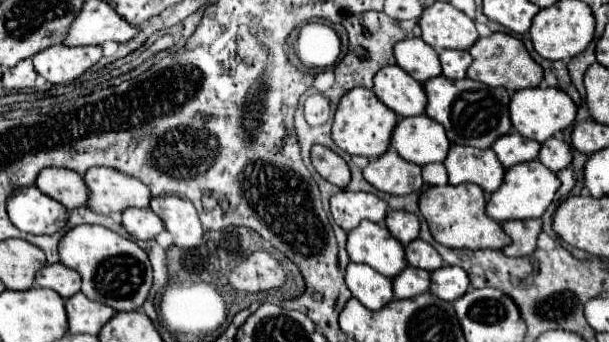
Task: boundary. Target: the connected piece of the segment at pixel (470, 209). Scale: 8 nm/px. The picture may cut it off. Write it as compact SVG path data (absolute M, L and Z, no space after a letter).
M442 185L428 187L418 201L420 213L424 215L430 233L436 241L452 249L502 249L510 243L502 227L488 219L484 213L486 193L478 185Z

